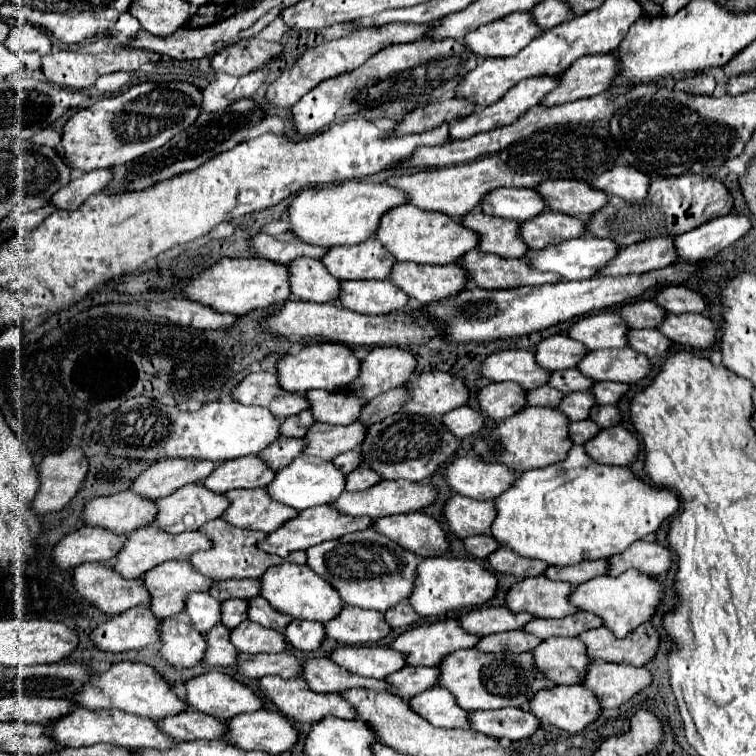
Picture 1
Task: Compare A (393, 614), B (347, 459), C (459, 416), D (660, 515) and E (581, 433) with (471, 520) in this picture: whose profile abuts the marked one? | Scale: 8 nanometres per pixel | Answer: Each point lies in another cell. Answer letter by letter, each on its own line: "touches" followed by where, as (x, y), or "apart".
A: apart
B: apart
C: apart
D: touches (494, 516)
E: apart

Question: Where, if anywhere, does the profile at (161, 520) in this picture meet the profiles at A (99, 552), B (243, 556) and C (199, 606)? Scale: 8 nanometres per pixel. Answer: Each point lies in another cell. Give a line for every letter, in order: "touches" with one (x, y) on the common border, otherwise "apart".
A: apart
B: touches (208, 521)
C: apart

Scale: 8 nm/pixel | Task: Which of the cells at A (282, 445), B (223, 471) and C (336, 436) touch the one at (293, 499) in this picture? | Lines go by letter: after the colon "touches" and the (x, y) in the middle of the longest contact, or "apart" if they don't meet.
A: touches (287, 464)
B: touches (270, 481)
C: touches (317, 457)

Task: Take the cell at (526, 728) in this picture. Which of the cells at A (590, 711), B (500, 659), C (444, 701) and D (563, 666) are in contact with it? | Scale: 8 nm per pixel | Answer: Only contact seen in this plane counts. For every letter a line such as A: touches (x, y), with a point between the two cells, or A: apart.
A: touches (532, 714)
B: touches (496, 709)
C: touches (467, 719)
D: apart

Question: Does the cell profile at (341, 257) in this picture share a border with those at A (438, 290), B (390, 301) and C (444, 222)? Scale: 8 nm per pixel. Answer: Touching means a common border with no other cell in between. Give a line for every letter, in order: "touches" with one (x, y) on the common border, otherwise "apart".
A: touches (390, 270)
B: touches (364, 279)
C: touches (385, 248)

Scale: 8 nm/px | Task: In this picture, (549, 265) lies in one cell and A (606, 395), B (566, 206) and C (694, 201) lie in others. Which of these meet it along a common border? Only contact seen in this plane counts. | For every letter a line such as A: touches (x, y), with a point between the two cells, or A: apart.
A: apart
B: apart
C: touches (604, 238)

